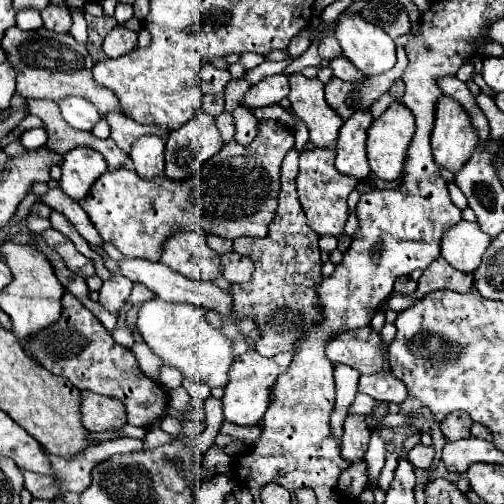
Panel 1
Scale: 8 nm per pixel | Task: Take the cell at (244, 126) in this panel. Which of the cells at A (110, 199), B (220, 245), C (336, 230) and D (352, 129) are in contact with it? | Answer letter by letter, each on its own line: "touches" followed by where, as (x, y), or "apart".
A: touches (251, 140)
B: apart
C: apart
D: apart

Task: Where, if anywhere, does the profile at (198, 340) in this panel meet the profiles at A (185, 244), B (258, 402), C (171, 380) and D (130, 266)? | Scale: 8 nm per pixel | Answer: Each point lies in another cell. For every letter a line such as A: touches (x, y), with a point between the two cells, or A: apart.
A: apart
B: touches (228, 372)
C: touches (178, 368)
D: touches (180, 302)

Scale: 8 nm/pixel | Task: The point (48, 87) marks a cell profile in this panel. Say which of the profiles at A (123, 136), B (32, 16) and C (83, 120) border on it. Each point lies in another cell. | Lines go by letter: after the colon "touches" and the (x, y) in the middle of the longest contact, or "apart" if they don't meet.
A: touches (112, 111)
B: touches (27, 30)
C: touches (85, 99)

